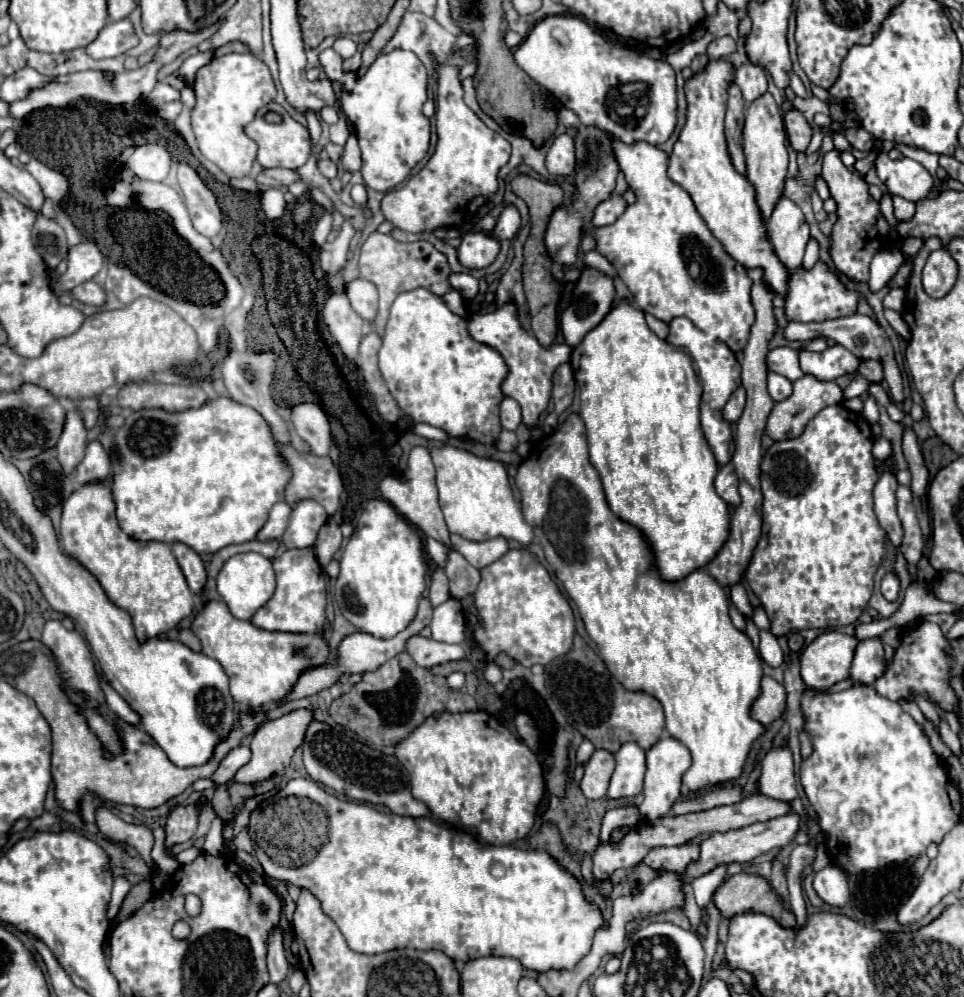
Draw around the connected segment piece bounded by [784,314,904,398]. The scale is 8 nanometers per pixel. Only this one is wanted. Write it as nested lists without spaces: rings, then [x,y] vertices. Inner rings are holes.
[[[854,314],[854,316],[844,316],[844,318],[836,318],[836,320],[826,320],[826,322],[788,322],[788,326],[784,328],[784,340],[800,340],[800,342],[808,342],[812,338],[826,338],[830,342],[836,342],[844,348],[848,348],[854,356],[862,358],[862,360],[882,360],[884,362],[884,380],[890,386],[890,396],[892,398],[904,398],[902,394],[902,378],[900,378],[900,370],[896,366],[894,360],[894,350],[892,344],[884,332],[884,328],[874,322],[870,316],[862,316],[862,314]]]

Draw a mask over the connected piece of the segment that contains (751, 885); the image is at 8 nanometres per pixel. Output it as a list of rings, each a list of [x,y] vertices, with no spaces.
[[[740,872],[728,878],[714,894],[714,902],[720,908],[722,916],[732,916],[744,910],[760,910],[772,914],[782,926],[796,926],[796,916],[784,908],[784,902],[778,898],[768,880],[758,874]]]

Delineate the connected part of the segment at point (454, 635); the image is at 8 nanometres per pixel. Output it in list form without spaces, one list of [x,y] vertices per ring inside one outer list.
[[[450,598],[438,608],[434,608],[434,616],[430,622],[432,638],[448,644],[464,642],[464,612],[458,600]]]

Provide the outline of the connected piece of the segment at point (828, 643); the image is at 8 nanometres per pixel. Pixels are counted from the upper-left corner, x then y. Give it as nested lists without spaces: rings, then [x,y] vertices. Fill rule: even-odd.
[[[828,632],[810,642],[800,654],[802,680],[808,688],[830,688],[850,676],[856,638],[840,632]]]

